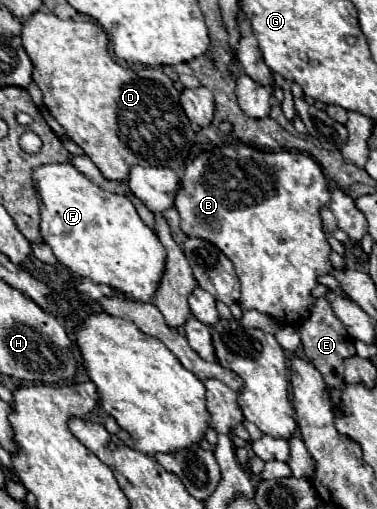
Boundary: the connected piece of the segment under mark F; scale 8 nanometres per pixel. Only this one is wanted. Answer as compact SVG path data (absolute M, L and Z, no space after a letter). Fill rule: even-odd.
M72 164L38 166L32 172L32 178L40 196L40 214L42 214L40 232L44 242L52 248L58 262L62 262L74 276L88 276L96 284L108 284L132 300L150 302L164 272L166 250L160 244L156 232L140 220L132 202L122 194L98 188L94 182L82 176Z

